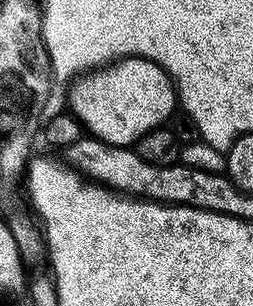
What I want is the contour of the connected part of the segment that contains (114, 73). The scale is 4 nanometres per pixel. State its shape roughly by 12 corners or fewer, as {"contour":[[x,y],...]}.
{"contour":[[126,57],[75,78],[70,113],[135,146],[178,109],[168,72]]}

